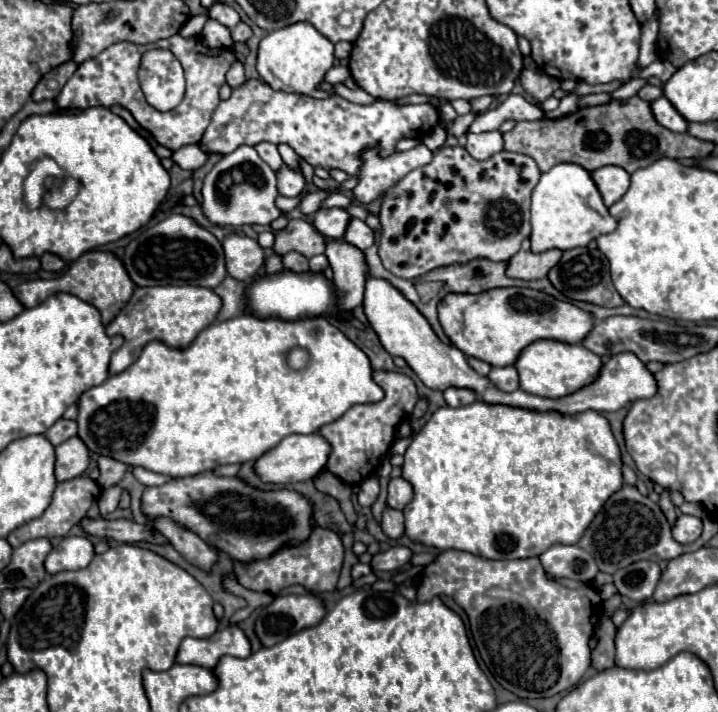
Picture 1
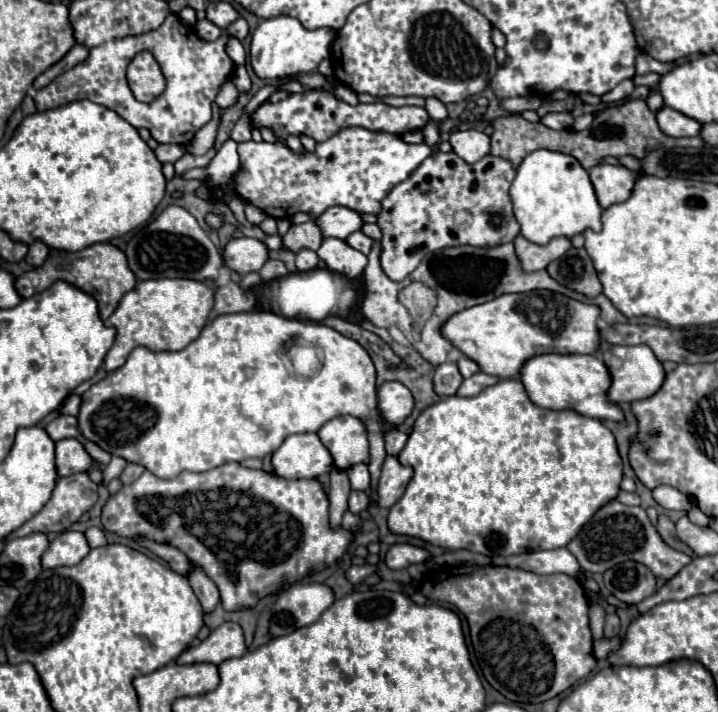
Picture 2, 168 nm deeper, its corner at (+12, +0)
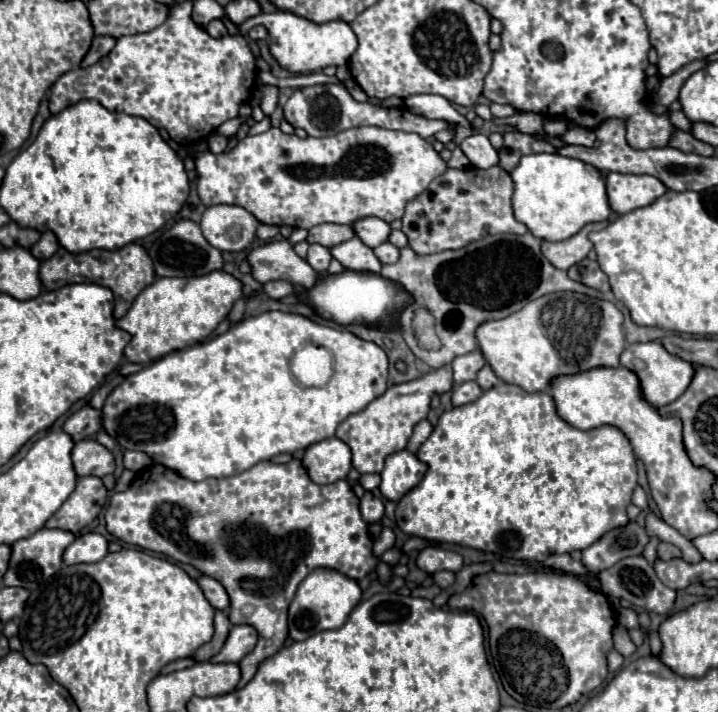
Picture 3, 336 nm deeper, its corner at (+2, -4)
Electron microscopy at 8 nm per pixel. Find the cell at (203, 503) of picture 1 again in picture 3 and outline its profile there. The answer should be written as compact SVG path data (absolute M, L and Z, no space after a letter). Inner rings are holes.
M292 460L292 462L288 462L288 464L260 462L260 464L256 464L254 468L250 468L250 470L246 470L246 472L240 472L240 474L236 474L236 476L228 476L228 478L206 478L206 480L202 480L202 482L192 482L192 480L188 480L188 478L182 478L178 472L174 472L174 470L170 470L170 468L164 468L162 464L152 464L152 466L148 466L148 468L140 470L140 472L136 472L132 484L130 484L124 492L114 492L114 494L110 496L110 502L108 502L108 508L106 508L104 518L106 518L106 528L108 528L108 532L110 532L112 536L120 538L122 542L136 544L136 546L140 546L140 548L144 548L144 550L162 552L162 554L166 554L166 556L172 556L172 558L178 560L178 562L192 564L192 566L198 568L202 574L206 574L206 576L210 576L210 578L216 578L216 580L226 588L226 592L228 592L228 596L230 596L230 600L232 600L232 606L230 606L230 612L228 612L230 622L232 622L232 624L250 624L250 626L254 626L254 628L258 630L258 644L256 644L256 648L254 648L248 656L244 656L244 658L240 660L240 664L242 664L242 678L240 678L238 686L234 688L234 690L238 690L238 688L244 688L244 686L254 678L254 674L256 674L256 670L258 670L258 666L260 666L262 660L274 656L274 654L284 646L284 642L286 642L286 638L288 638L288 604L290 604L290 600L294 598L296 588L300 586L300 582L302 582L314 568L334 568L334 570L342 572L344 576L350 576L350 578L354 578L354 580L362 580L364 576L368 576L368 574L378 566L380 558L376 558L374 552L372 552L372 542L374 542L374 538L372 538L372 534L370 534L370 530L368 530L368 524L366 524L366 522L362 520L362 516L360 516L358 504L360 504L360 500L356 498L356 494L354 494L354 490L352 490L352 484L350 484L348 480L338 480L338 482L326 484L326 486L314 484L314 482L310 480L310 476L308 476L304 464L302 464L300 460Z

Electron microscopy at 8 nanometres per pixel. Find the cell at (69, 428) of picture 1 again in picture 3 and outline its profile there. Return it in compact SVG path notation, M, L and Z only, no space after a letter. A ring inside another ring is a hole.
M84 406L82 410L74 412L66 422L64 422L64 430L68 434L72 434L72 438L84 440L88 436L94 436L98 430L102 428L102 410L92 408L92 406Z

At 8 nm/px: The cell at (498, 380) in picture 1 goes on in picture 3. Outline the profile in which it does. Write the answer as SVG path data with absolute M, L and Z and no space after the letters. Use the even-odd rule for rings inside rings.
M464 382L454 388L452 406L462 406L468 402L474 402L476 398L480 398L480 394L482 394L482 388L476 382Z

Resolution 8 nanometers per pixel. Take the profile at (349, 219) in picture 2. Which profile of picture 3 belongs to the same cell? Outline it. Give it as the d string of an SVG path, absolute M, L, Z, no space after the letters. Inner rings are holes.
M370 218L370 220L358 220L358 224L352 224L356 236L370 248L376 248L384 242L388 242L388 236L392 232L390 224L378 218Z

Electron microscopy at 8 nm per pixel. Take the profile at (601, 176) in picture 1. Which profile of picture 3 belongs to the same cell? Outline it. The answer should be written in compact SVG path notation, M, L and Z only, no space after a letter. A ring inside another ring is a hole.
M620 172L606 174L606 190L610 208L616 214L626 214L636 208L648 206L668 192L668 188L654 176L636 176Z

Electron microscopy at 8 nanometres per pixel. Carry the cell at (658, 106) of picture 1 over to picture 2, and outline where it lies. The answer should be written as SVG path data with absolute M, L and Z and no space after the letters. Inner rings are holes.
M664 106L656 112L656 122L660 126L660 130L668 136L698 136L700 132L700 122Z

